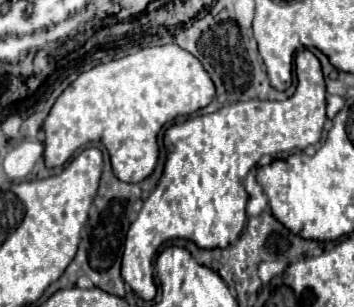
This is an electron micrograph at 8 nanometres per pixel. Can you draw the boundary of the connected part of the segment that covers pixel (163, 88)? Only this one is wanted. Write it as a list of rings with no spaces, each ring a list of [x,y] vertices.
[[[162,45],[162,47],[146,47],[134,55],[96,65],[90,71],[84,71],[72,81],[54,101],[48,117],[42,123],[44,131],[44,163],[46,167],[62,167],[74,151],[90,141],[100,141],[108,153],[112,171],[120,181],[140,183],[146,179],[158,161],[158,143],[156,137],[160,129],[174,121],[180,115],[190,115],[202,107],[206,107],[214,97],[214,85],[204,71],[204,67],[178,45]]]

